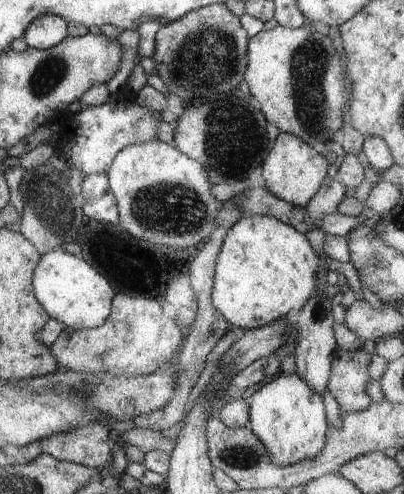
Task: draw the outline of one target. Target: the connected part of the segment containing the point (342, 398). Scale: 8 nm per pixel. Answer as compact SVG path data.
M337 348L327 387L342 412L366 411L372 405L366 393L366 385L371 378L368 374L370 360L371 355L362 348L352 352Z

